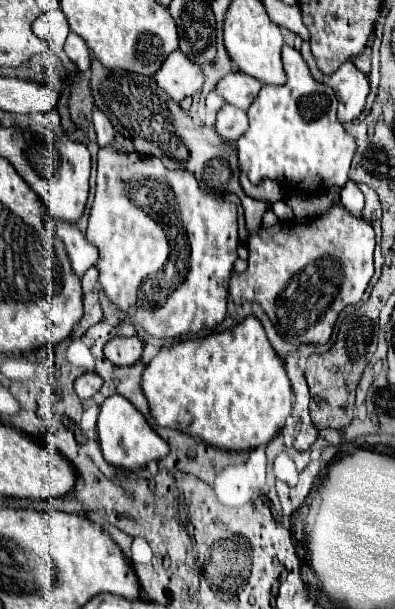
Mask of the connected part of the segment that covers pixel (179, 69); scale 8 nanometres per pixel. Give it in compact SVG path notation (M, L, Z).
M175 50L155 74L155 82L169 98L173 98L173 102L181 102L183 98L201 90L203 72L189 58L185 58L181 50Z

